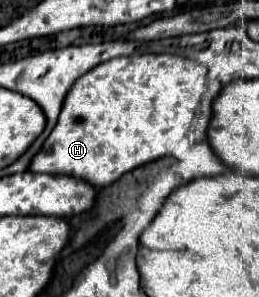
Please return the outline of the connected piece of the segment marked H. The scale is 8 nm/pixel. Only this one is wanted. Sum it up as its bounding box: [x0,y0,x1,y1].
[30,53,206,187]

